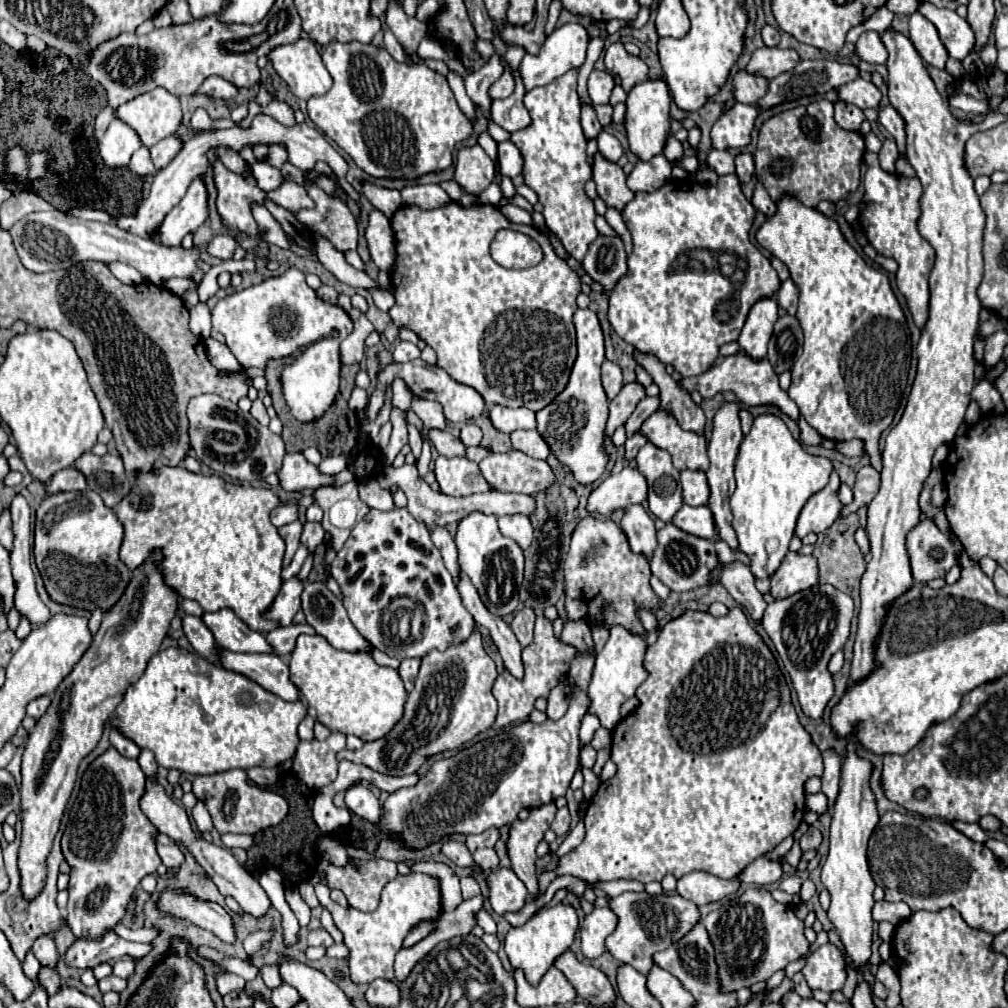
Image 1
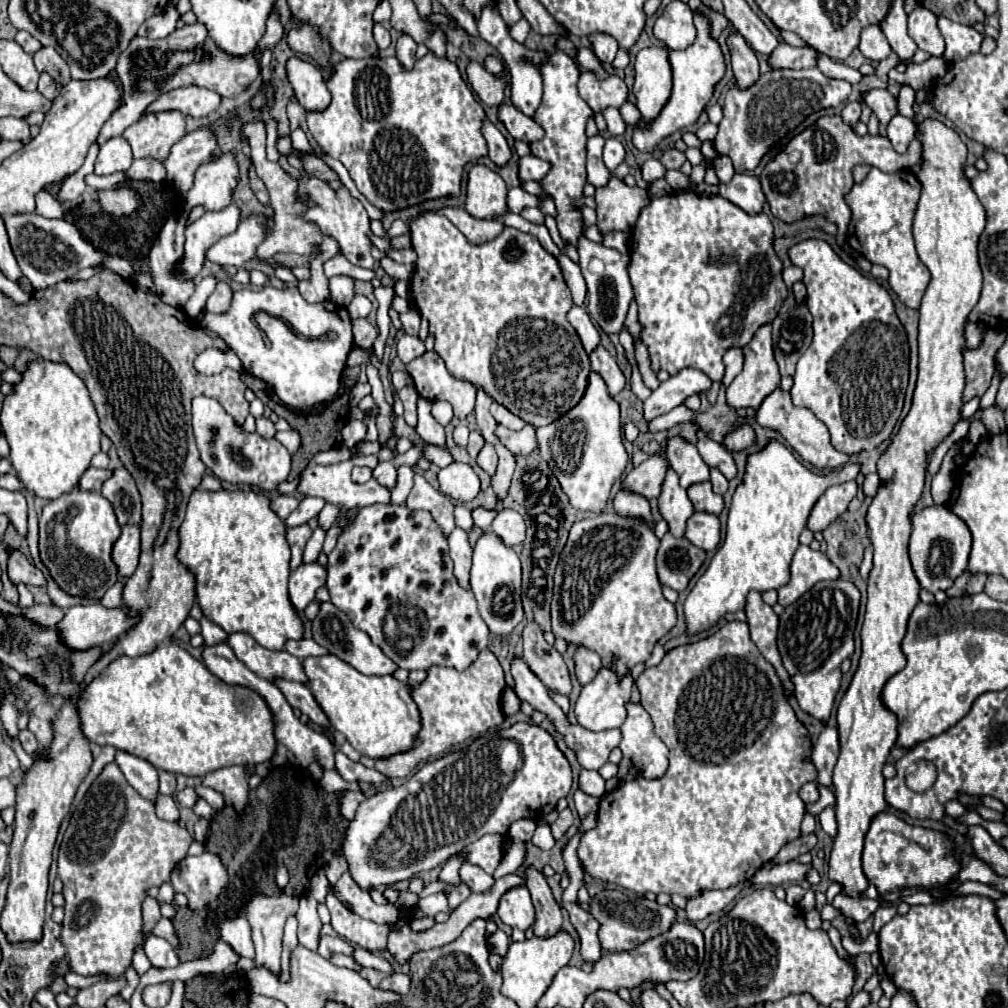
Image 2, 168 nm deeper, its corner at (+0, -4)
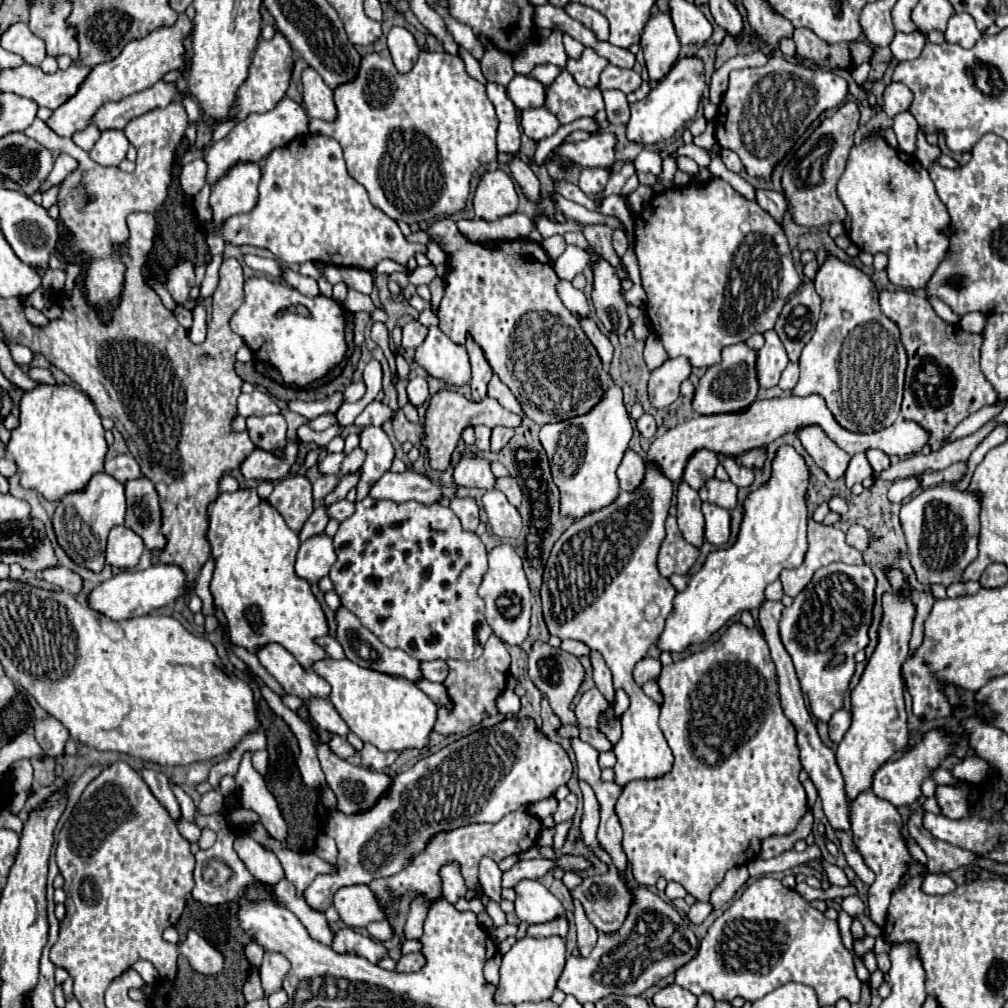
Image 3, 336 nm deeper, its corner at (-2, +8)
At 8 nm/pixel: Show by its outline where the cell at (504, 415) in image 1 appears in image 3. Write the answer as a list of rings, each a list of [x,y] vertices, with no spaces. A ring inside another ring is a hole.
[[[497,375],[491,377],[491,381],[489,381],[489,385],[487,385],[487,395],[489,395],[489,397],[495,397],[507,411],[517,413],[517,415],[523,413],[519,401],[515,399],[515,395],[509,391],[509,387],[507,387]]]

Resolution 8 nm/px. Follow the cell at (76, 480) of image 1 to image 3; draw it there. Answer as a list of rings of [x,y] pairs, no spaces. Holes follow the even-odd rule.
[[[125,453],[125,455],[117,455],[113,459],[107,459],[105,461],[105,471],[109,475],[113,475],[121,483],[141,477],[141,469],[139,469],[139,465],[137,465],[137,461],[133,459],[131,453]]]

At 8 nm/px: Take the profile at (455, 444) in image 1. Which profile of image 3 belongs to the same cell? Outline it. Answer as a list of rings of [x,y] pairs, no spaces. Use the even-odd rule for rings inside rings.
[[[411,377],[407,381],[407,397],[409,401],[419,407],[425,403],[425,399],[429,399],[429,389],[427,389],[427,381],[423,377]]]

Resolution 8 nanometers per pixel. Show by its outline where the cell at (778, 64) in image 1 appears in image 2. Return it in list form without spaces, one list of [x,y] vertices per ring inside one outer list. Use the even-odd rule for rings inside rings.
[[[779,43],[777,49],[769,55],[771,69],[807,69],[817,65],[817,51],[809,47],[791,47]]]

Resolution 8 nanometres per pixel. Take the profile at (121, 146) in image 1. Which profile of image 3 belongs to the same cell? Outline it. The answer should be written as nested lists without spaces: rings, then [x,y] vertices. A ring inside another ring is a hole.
[[[103,131],[99,141],[89,151],[89,157],[99,165],[119,165],[125,159],[129,141],[123,131]]]

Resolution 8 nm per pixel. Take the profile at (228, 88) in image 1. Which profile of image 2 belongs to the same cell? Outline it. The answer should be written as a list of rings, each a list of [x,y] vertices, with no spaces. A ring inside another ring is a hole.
[[[181,87],[167,91],[147,107],[147,111],[169,111],[177,109],[183,115],[205,117],[221,105],[221,97],[215,91],[203,87]]]

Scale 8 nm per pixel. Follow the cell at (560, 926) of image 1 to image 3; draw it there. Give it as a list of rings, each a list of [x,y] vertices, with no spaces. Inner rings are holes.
[[[523,937],[509,949],[509,953],[503,955],[501,981],[495,991],[495,1003],[523,1003],[523,1001],[539,1003],[539,1001],[551,999],[557,987],[557,979],[563,973],[563,967],[565,967],[565,939]]]

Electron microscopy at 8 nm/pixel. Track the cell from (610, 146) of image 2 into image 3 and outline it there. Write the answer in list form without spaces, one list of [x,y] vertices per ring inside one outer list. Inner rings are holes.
[[[597,131],[591,133],[589,139],[585,141],[577,141],[577,143],[563,143],[557,149],[557,155],[569,157],[571,161],[575,161],[577,165],[585,167],[605,167],[609,169],[615,161],[615,135],[613,133],[605,133],[605,131]]]

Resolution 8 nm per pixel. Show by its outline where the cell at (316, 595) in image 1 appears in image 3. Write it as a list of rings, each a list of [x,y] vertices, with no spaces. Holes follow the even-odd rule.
[[[341,607],[337,611],[337,641],[343,645],[347,659],[357,663],[359,667],[373,669],[373,671],[379,671],[379,673],[385,673],[385,675],[391,675],[391,677],[403,677],[411,683],[417,683],[417,681],[423,679],[421,663],[415,657],[411,657],[409,653],[405,653],[401,649],[385,647],[369,629],[365,629],[359,623],[359,619],[351,611],[345,611],[345,607]]]

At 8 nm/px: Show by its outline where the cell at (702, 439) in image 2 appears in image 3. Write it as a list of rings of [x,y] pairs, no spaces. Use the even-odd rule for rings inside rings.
[[[719,455],[719,459],[721,459],[721,465],[725,467],[725,471],[729,473],[731,481],[733,481],[737,487],[749,487],[749,485],[753,483],[753,471],[751,471],[751,469],[733,463],[733,457]]]

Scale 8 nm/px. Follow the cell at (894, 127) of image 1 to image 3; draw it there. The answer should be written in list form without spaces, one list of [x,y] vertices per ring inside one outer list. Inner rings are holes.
[[[903,111],[901,115],[897,115],[893,119],[893,129],[895,129],[895,135],[897,135],[897,141],[899,141],[899,149],[905,151],[905,153],[915,153],[917,149],[917,131],[919,131],[919,125],[917,121],[913,119],[913,115],[909,111]]]

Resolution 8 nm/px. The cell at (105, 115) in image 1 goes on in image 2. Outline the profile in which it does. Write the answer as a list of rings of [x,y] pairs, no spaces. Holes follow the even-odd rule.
[[[93,141],[93,145],[89,147],[89,153],[87,153],[85,163],[81,165],[81,169],[79,169],[75,175],[67,177],[67,179],[63,181],[63,185],[61,185],[61,191],[59,191],[59,197],[57,197],[57,199],[63,203],[63,207],[67,207],[67,205],[77,205],[77,203],[79,203],[81,195],[83,195],[85,189],[87,189],[85,177],[93,173],[93,163],[95,163],[97,155],[99,155],[99,143]]]

